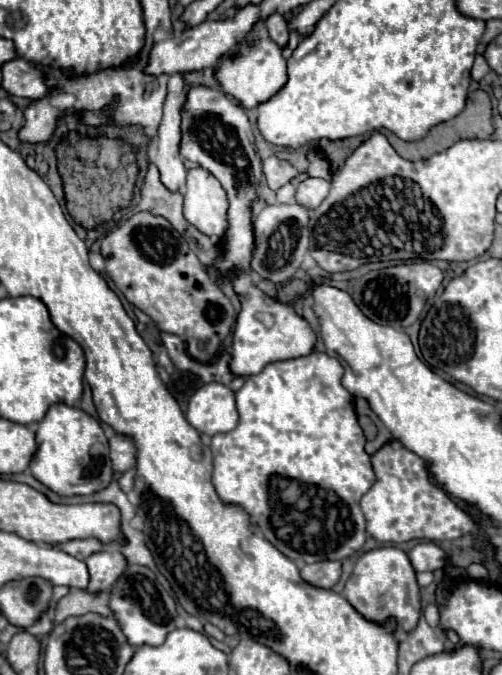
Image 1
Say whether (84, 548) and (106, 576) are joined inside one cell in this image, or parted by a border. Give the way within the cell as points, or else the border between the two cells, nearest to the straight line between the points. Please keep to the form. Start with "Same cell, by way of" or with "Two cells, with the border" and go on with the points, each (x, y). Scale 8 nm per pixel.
Two cells, with the border (84, 561), (88, 559), (88, 556), (91, 556), (96, 552), (104, 551), (107, 547)

